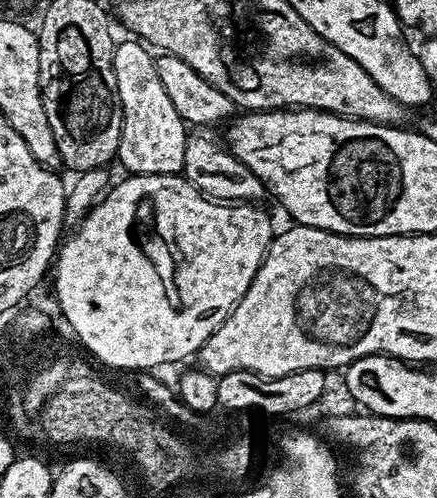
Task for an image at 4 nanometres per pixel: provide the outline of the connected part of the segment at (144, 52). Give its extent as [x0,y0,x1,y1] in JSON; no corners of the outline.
[113,41,189,175]

